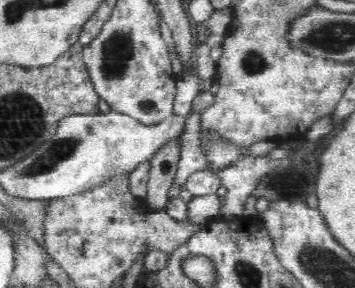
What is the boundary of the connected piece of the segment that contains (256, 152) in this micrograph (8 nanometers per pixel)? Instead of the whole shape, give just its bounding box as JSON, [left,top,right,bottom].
[199,128,278,173]

